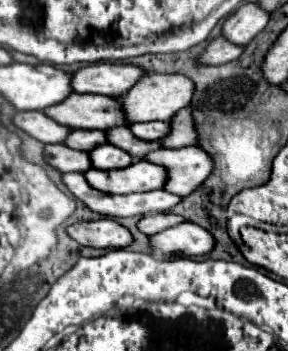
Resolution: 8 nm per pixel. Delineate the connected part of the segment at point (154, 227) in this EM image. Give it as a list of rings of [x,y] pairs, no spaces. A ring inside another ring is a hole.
[[[150,214],[138,220],[138,230],[150,236],[162,228],[168,228],[170,224],[180,224],[180,222],[184,222],[184,218],[178,218],[174,214]]]

